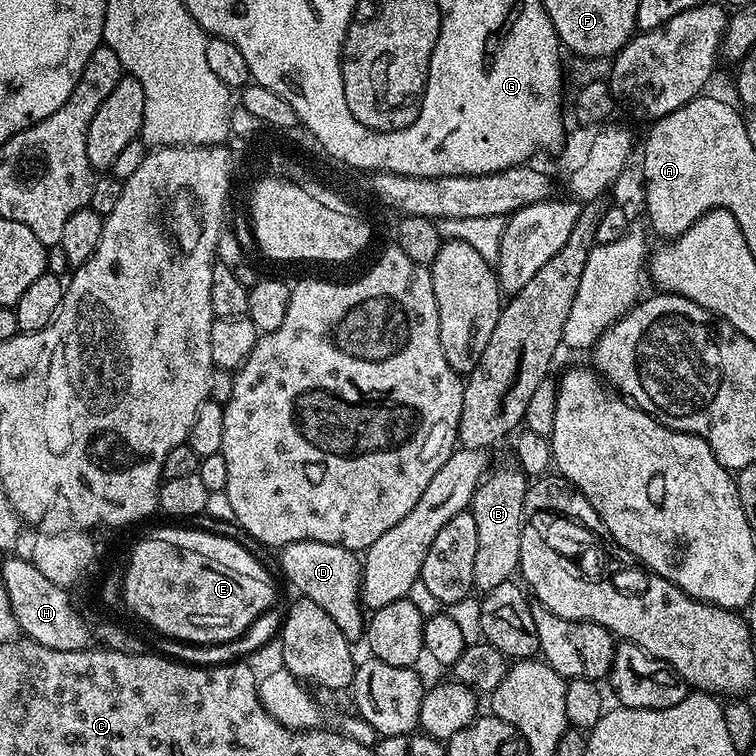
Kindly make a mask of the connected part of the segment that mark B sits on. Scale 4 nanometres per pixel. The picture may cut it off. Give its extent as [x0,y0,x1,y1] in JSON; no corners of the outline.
[470,467,530,594]

